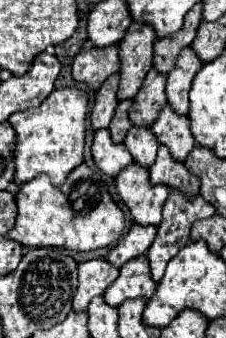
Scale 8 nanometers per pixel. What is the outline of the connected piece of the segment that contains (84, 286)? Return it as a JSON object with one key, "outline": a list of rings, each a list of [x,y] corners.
{"outline":[[[89,259],[79,263],[79,287],[73,297],[73,309],[85,311],[95,295],[103,295],[105,289],[117,279],[119,269],[105,259]]]}

